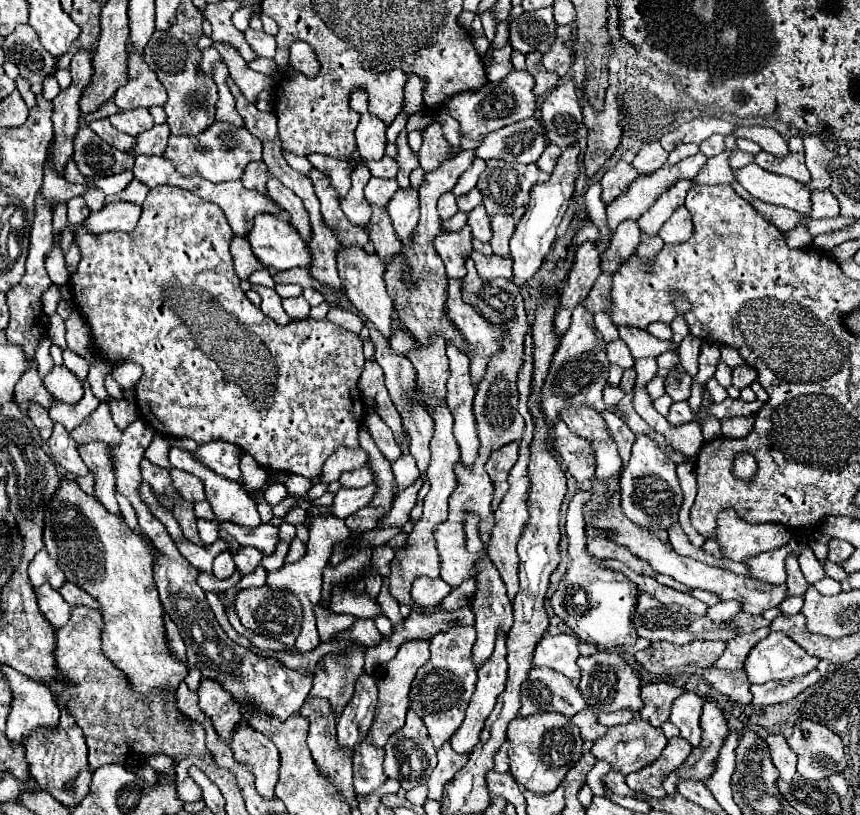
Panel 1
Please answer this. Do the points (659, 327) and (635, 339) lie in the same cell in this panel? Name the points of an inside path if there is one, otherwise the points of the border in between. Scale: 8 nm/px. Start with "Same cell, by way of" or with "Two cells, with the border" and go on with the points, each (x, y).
Two cells, with the border (646, 329), (646, 331), (649, 332), (651, 336), (654, 336), (659, 340), (671, 341)

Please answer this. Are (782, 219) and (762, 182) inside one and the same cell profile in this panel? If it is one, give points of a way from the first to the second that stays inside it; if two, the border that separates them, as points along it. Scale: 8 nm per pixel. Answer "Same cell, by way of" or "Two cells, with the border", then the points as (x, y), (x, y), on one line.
Two cells, with the border (735, 181), (740, 184), (740, 187), (750, 197), (791, 209), (798, 213), (803, 218), (803, 221)

